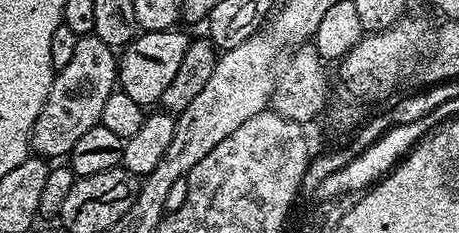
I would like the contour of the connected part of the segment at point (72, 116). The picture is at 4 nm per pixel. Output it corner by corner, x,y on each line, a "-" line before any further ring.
93,35
79,37
76,43
76,51
72,60
63,69
57,70
54,82
48,91
48,99
36,119
36,123
30,129
30,147
37,156
53,159
53,157
65,158
76,147
76,142
82,138
92,127
100,122
100,111
104,111
104,102
108,95
116,91
118,79
118,57
115,50
108,43

